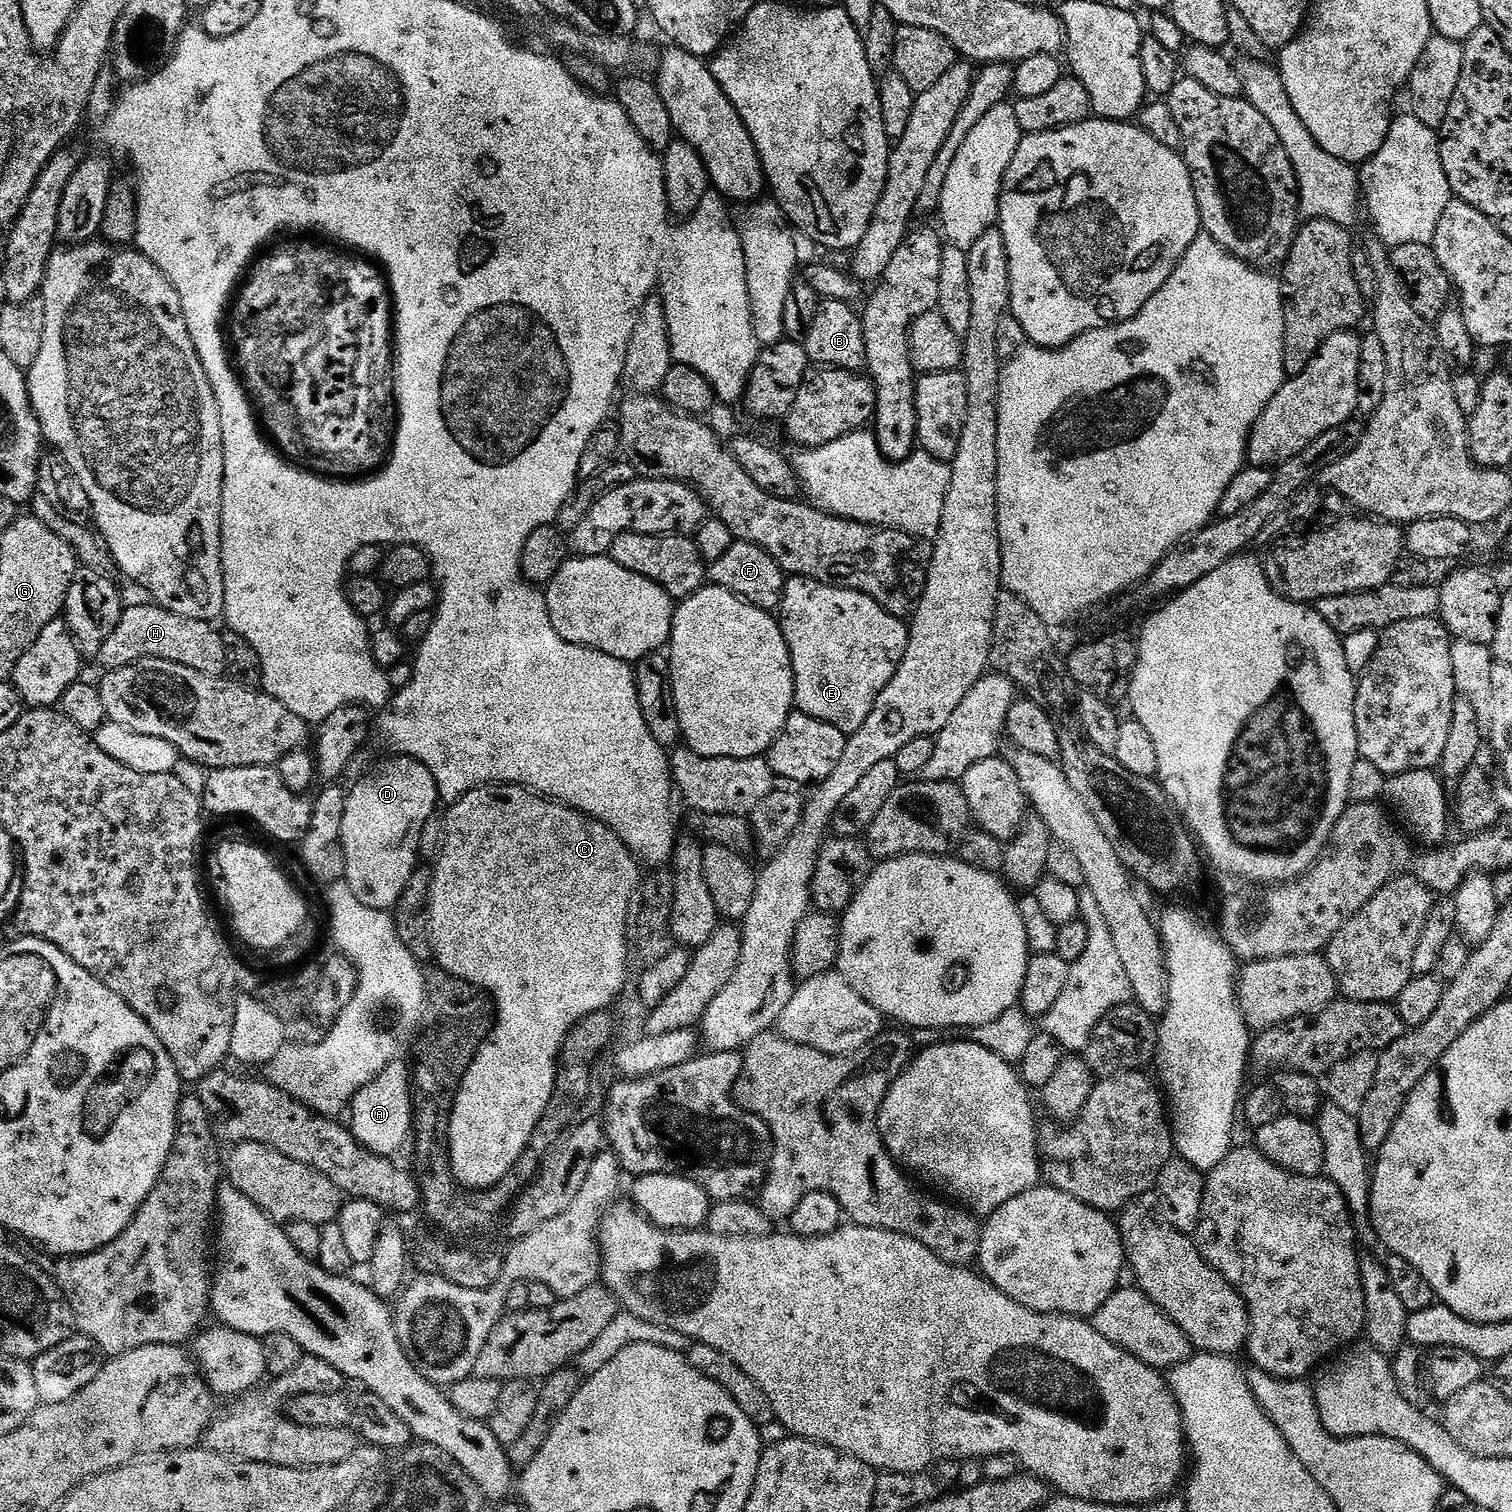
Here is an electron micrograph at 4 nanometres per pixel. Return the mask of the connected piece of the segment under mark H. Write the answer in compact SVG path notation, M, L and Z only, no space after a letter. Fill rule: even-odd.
M155 602L136 604L125 607L120 613L118 626L114 626L114 634L106 638L98 657L101 669L111 670L130 666L139 660L158 658L166 662L178 662L182 666L190 666L190 670L198 670L202 674L219 676L227 669L227 658L230 649L224 645L215 623L194 618L182 618L170 610L160 607Z

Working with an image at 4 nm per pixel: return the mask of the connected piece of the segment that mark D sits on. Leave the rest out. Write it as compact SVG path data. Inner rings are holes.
M396 754L393 757L393 760L386 761L381 768L373 767L362 779L351 785L346 814L342 818L342 846L346 858L344 880L363 904L385 910L395 909L399 905L412 873L418 867L422 830L437 815L436 804L441 803L434 774L430 774L430 770L422 766L422 762L418 762L413 756Z

